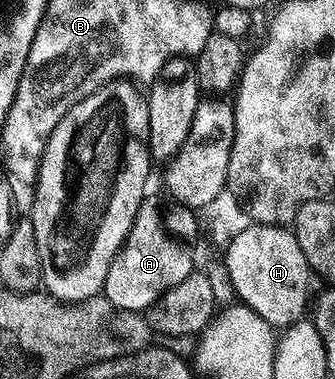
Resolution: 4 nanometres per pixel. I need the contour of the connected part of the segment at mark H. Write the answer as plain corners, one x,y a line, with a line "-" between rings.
252,222
251,227
231,239
225,254
227,279
239,294
238,302
253,309
270,327
284,329
308,314
307,290
311,287
313,272
297,245
294,230
274,223

